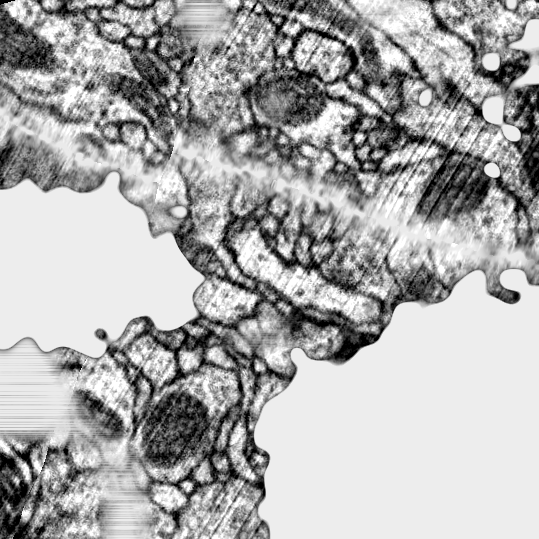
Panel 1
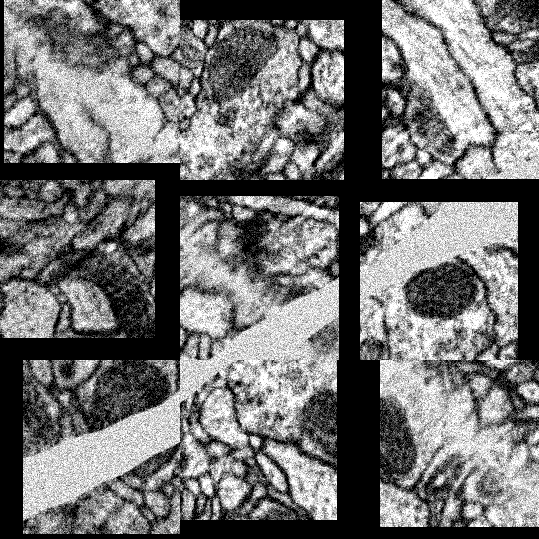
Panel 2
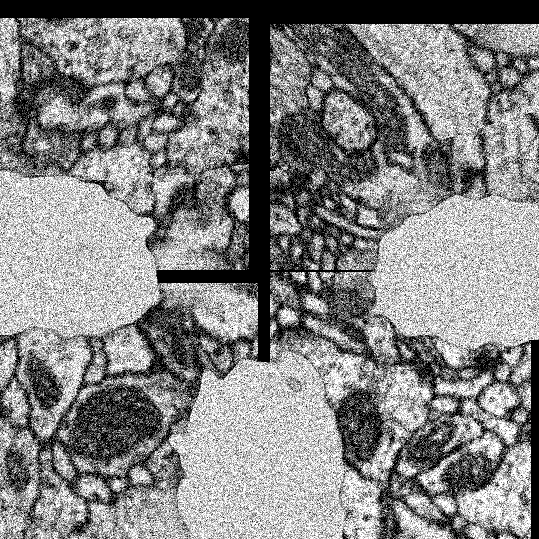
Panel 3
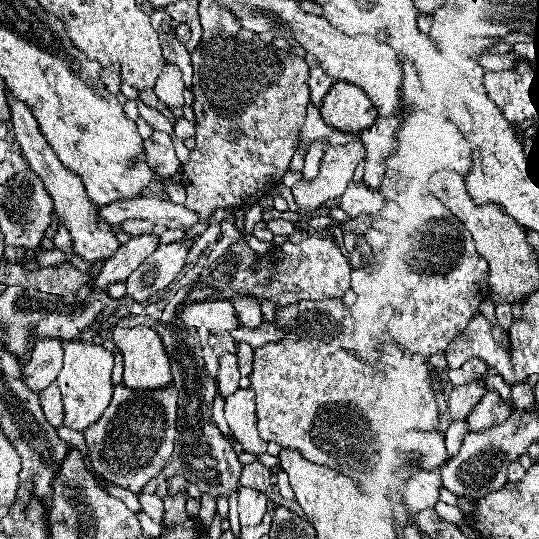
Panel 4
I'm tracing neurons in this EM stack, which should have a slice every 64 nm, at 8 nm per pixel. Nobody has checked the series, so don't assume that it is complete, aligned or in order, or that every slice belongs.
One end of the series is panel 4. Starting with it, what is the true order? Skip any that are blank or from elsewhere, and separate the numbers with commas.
4, 2, 3, 1

